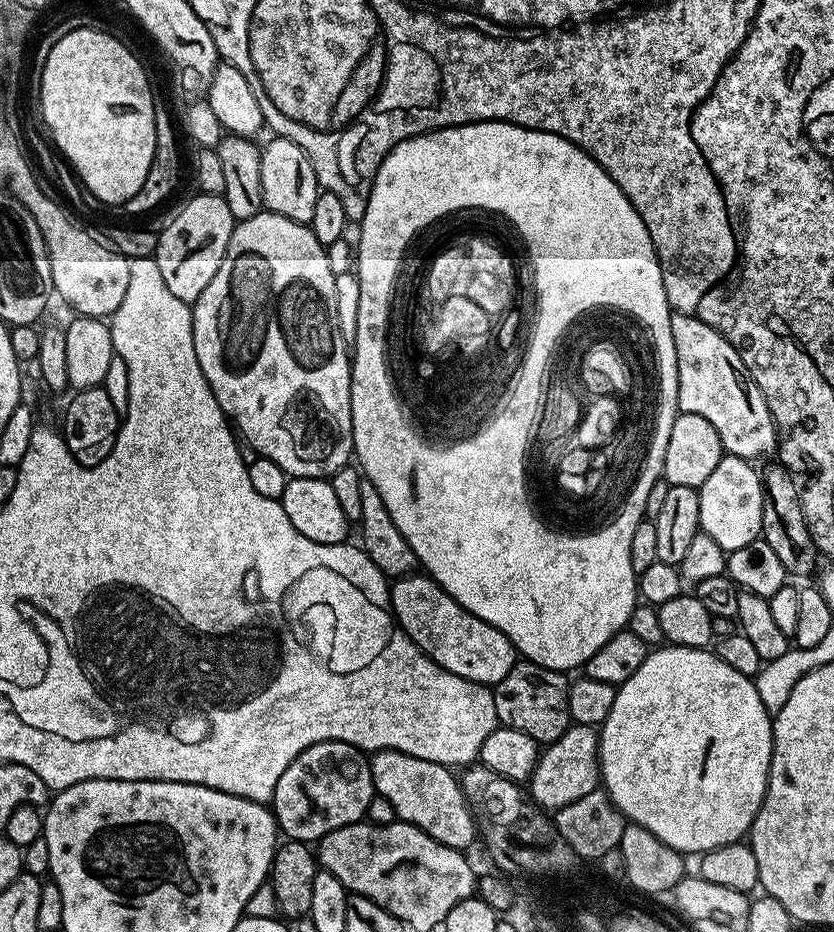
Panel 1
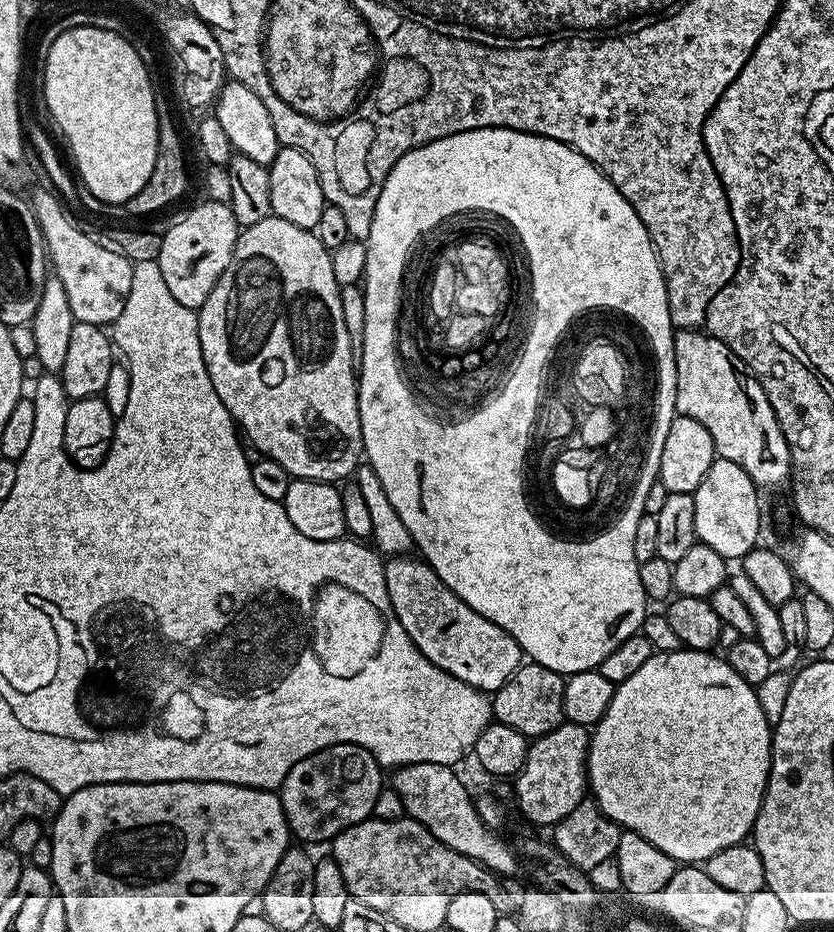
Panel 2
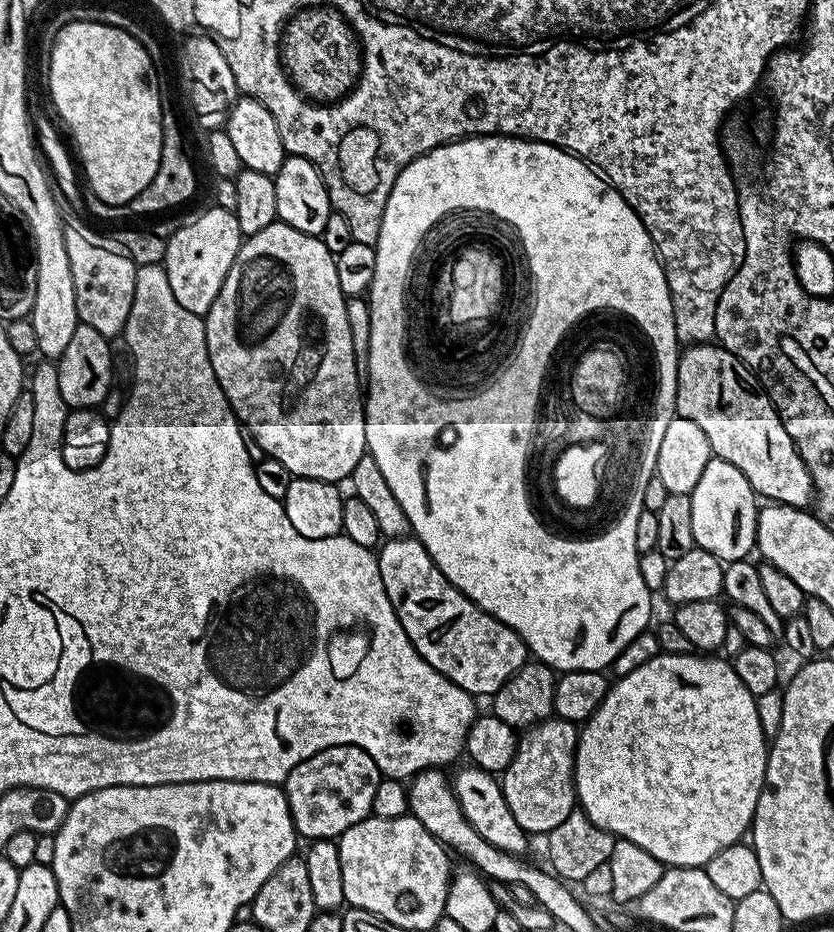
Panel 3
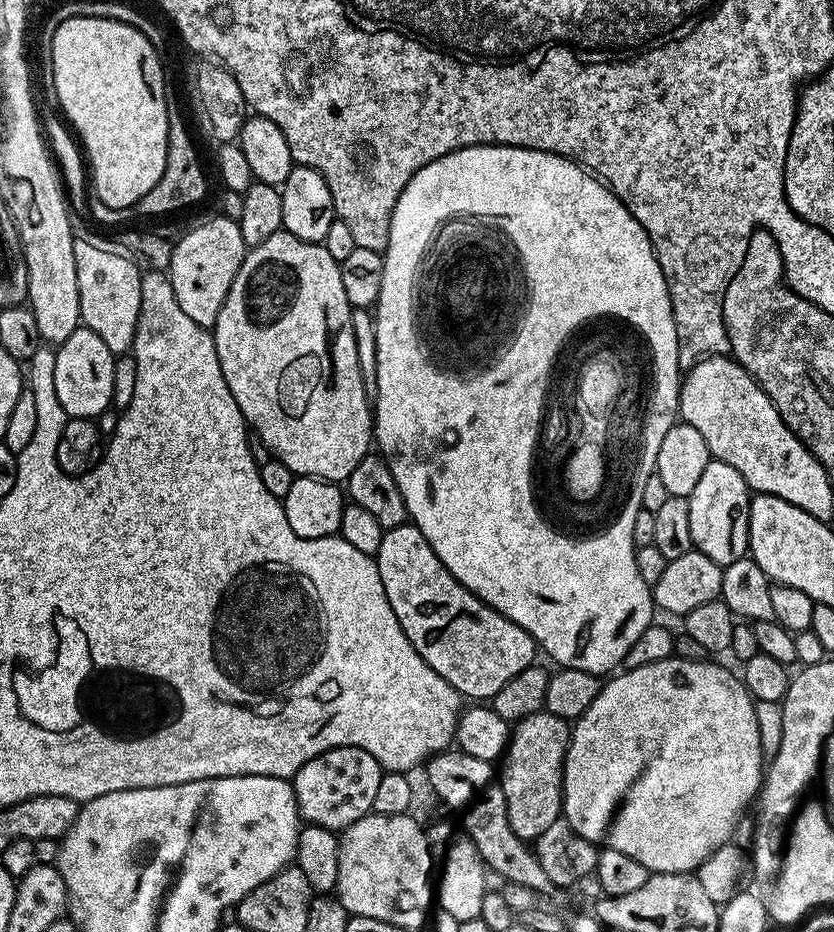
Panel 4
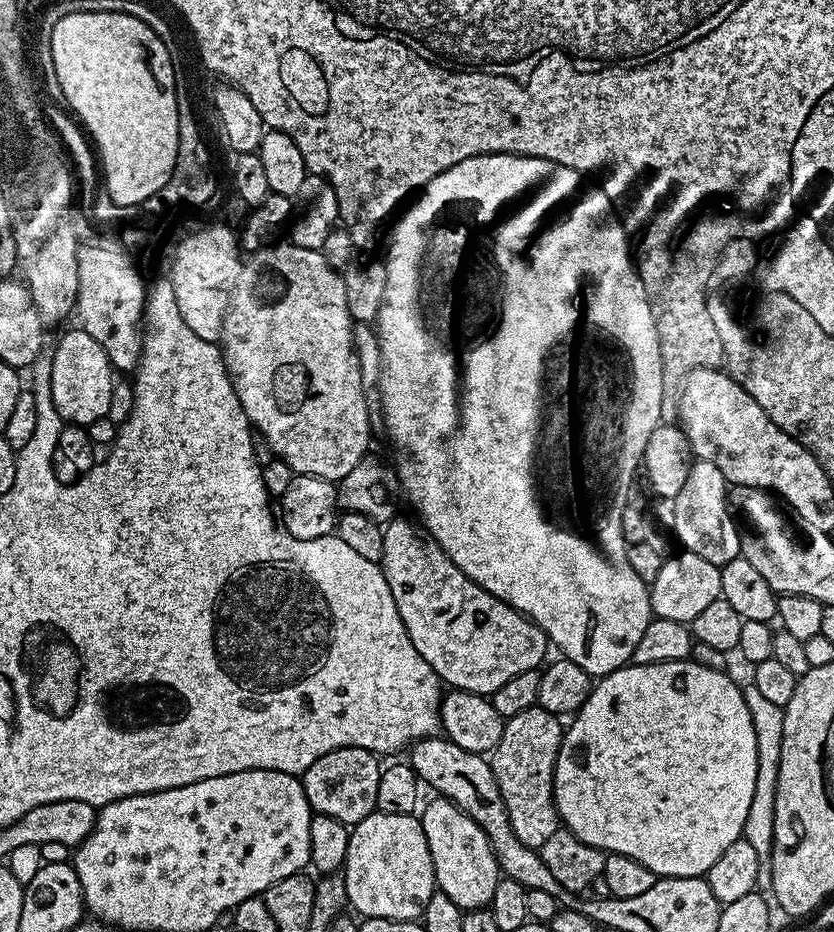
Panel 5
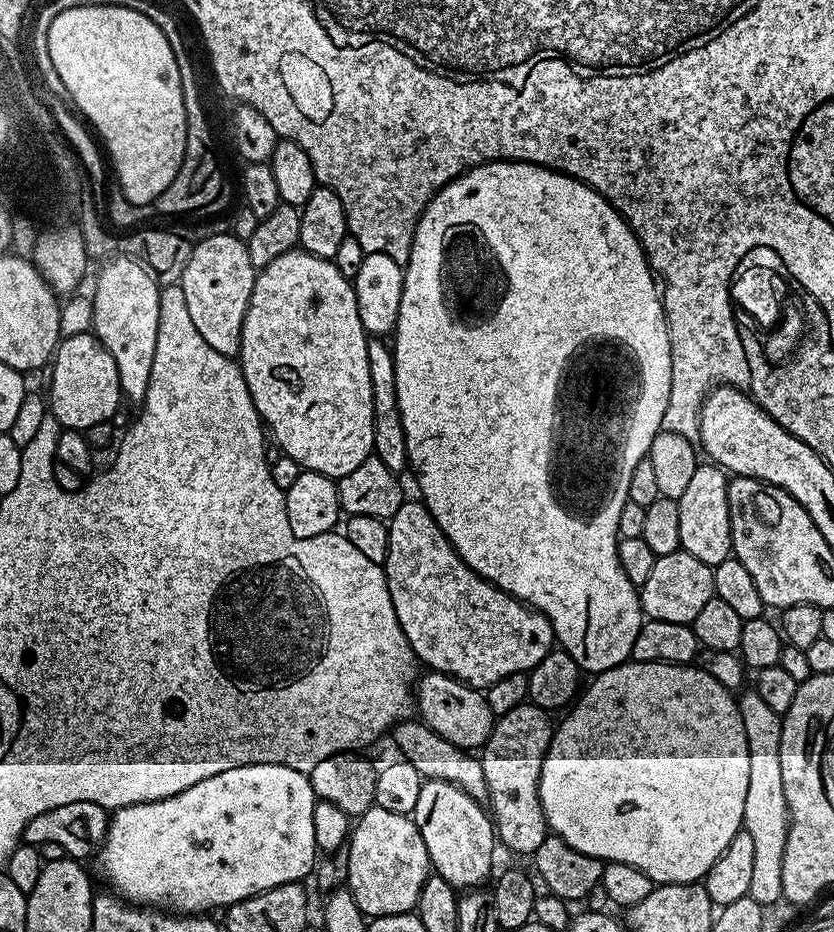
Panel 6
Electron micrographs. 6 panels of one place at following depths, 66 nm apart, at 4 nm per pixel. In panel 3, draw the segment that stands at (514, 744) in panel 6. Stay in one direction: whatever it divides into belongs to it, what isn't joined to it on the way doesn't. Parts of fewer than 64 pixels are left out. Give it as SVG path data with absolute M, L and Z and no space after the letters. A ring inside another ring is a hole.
M549 718L534 724L517 739L516 753L502 774L506 806L514 814L514 822L529 834L547 834L554 826L566 822L577 807L574 762L576 761L577 725L568 720Z

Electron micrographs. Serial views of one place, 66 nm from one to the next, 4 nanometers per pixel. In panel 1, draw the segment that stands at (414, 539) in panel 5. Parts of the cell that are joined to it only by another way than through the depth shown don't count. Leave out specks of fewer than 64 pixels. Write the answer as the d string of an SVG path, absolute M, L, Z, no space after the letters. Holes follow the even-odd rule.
M413 574L397 579L391 585L390 599L397 624L438 666L489 686L497 686L511 674L518 661L518 653L506 634L466 611L431 576Z

